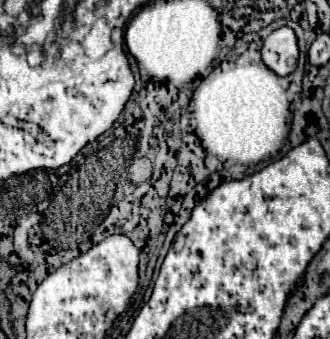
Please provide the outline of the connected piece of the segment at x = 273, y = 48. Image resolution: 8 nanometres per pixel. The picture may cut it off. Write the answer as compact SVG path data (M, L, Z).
M280 27L266 37L262 45L262 61L280 77L286 77L296 69L298 45L290 27Z

